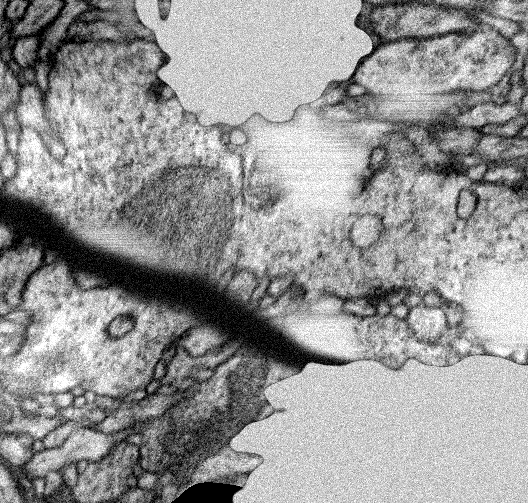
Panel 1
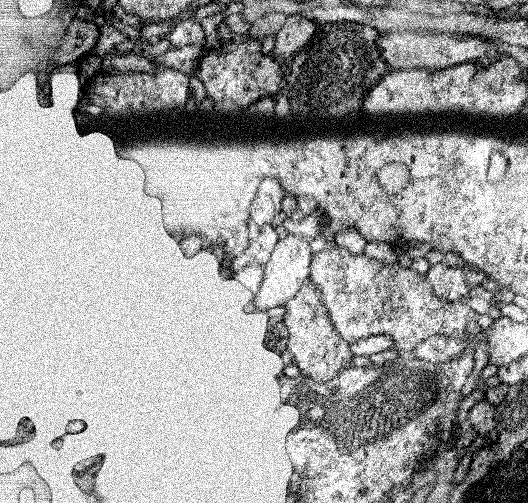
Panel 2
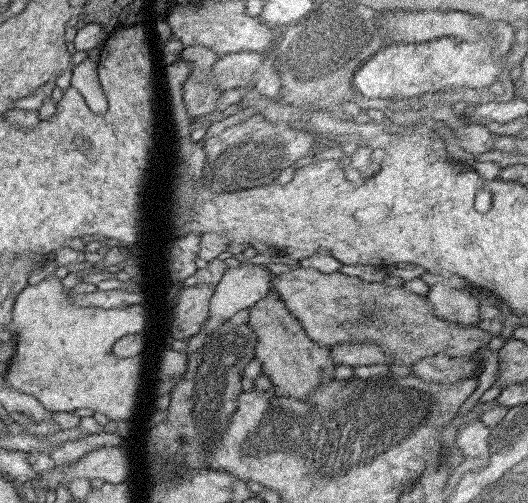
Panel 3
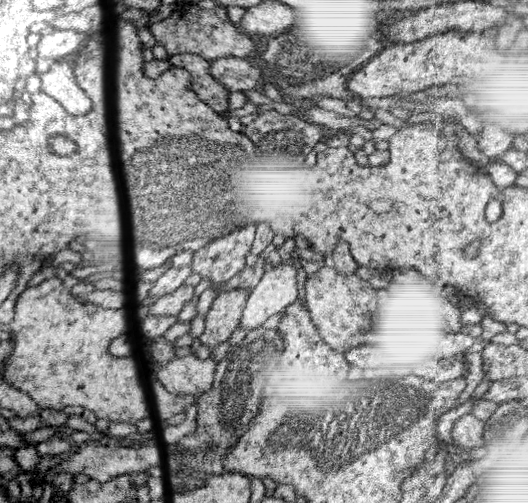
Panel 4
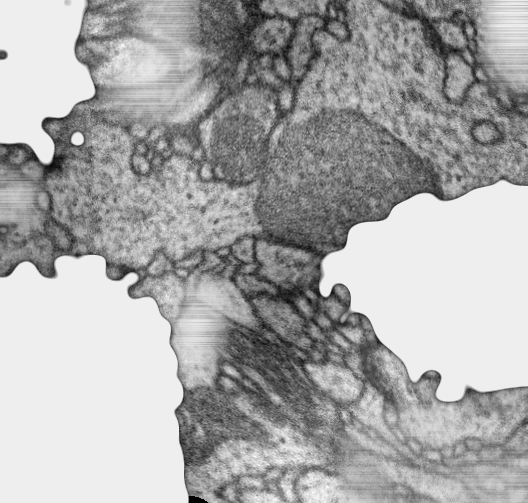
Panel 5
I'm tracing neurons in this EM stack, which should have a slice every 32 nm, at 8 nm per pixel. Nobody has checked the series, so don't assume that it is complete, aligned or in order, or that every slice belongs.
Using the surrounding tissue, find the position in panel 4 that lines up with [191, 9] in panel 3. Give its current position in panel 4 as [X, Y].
[173, 17]

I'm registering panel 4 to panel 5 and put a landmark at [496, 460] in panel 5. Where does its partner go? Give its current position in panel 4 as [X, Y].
[47, 422]

